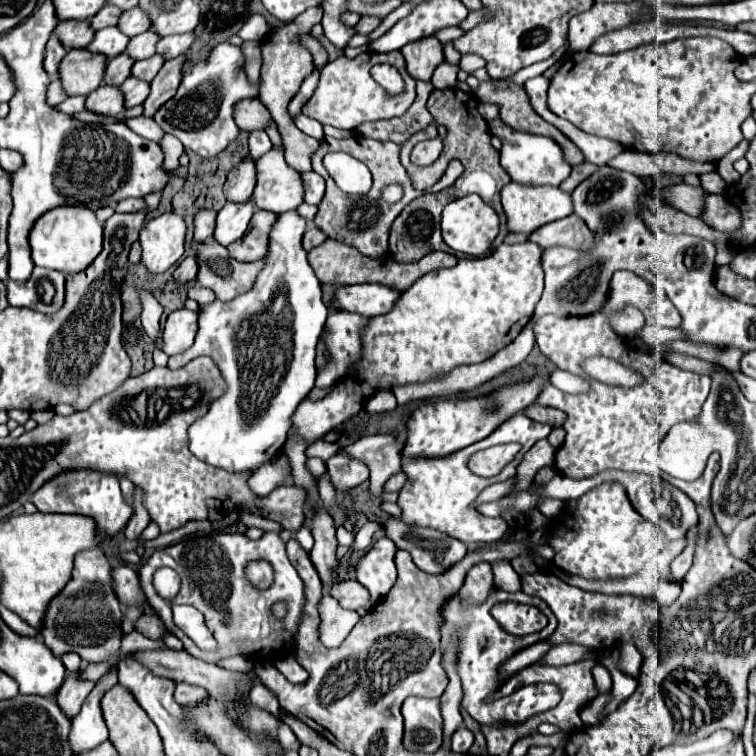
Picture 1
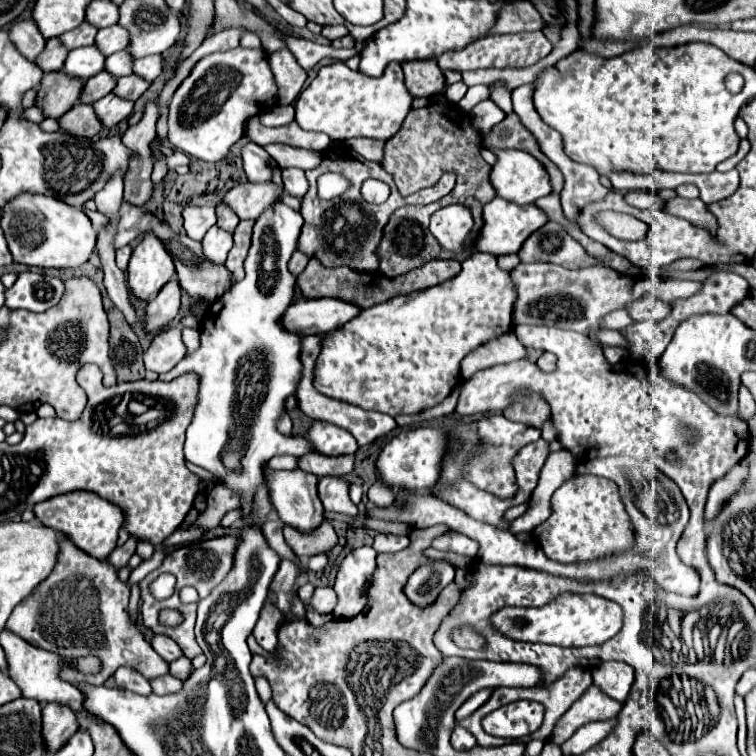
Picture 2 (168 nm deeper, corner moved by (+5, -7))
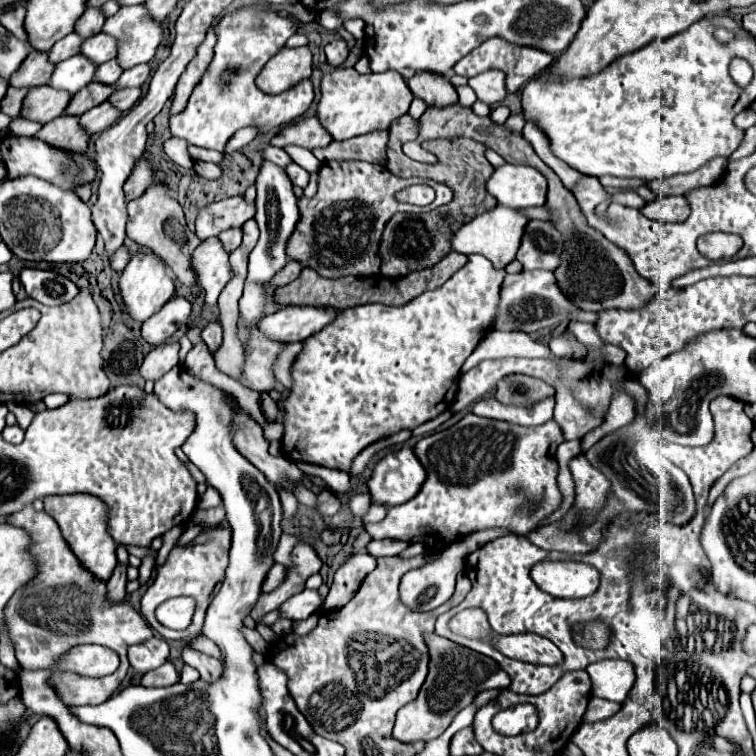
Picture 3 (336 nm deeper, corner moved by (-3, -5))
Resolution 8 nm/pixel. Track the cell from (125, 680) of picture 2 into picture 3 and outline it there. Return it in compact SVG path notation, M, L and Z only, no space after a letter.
M153 637L145 643L139 643L139 645L131 647L129 663L139 675L143 675L143 673L163 665L167 661L167 655L169 655L169 645L165 643L165 639Z

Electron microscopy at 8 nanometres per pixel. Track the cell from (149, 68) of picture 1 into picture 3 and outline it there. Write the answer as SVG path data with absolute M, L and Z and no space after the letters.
M127 87L127 89L117 89L109 97L109 101L119 109L119 111L129 111L139 99L141 99L141 89L139 87Z

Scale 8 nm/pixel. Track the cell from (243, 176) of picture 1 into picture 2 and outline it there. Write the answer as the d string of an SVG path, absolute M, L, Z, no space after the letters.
M219 203L219 207L217 207L217 227L221 227L227 233L233 233L237 223L239 223L239 217L225 203Z

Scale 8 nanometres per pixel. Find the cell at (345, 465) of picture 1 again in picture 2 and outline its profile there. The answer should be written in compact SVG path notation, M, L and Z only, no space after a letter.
M339 477L319 479L319 499L325 511L337 511L343 515L357 515L357 505L349 499L349 483Z

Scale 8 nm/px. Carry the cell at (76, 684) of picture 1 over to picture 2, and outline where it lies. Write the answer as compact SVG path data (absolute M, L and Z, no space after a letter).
M51 703L45 705L45 709L41 711L41 719L43 719L41 735L43 735L45 751L47 755L55 755L67 743L67 739L71 739L71 735L77 731L75 715L69 707Z

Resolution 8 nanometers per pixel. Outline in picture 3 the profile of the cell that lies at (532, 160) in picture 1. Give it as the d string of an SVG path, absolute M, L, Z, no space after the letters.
M505 163L497 167L487 181L487 191L499 205L513 209L527 209L543 205L547 199L547 179L529 165Z

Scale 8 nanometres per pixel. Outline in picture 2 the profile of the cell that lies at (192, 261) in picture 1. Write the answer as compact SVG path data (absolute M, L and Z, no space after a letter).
M173 279L159 291L155 299L147 303L145 317L143 317L143 331L151 333L167 327L177 317L179 307L181 307L181 289L179 283Z

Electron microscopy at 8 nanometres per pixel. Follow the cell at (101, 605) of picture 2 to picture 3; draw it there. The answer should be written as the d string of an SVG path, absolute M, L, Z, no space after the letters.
M27 505L19 513L7 517L7 523L23 527L31 535L31 553L39 559L37 577L31 581L31 585L19 589L19 593L15 593L5 609L7 627L15 645L19 665L23 669L47 669L53 665L53 661L61 657L61 653L69 651L75 645L105 645L117 651L121 659L121 665L113 675L89 679L73 673L61 673L55 675L51 683L67 705L99 705L107 701L107 697L115 693L129 669L127 649L131 645L151 639L153 629L147 625L145 617L133 607L129 599L111 603L111 599L107 597L105 581L95 579L93 573L83 569L81 561L75 559L75 553L63 539L55 519L49 517L45 511L37 513L33 505Z

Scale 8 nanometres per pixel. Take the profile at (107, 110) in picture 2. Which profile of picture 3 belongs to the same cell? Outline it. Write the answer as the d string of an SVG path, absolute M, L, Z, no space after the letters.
M105 101L105 103L101 103L101 105L93 107L93 109L89 109L87 113L83 113L83 115L81 115L81 125L83 125L91 135L95 135L95 133L101 133L101 131L109 129L121 115L123 115L123 113L119 113L119 109L115 109L109 101Z

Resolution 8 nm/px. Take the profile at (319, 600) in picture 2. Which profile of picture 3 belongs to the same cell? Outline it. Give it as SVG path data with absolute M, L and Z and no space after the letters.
M305 589L297 595L293 595L291 599L287 599L279 611L283 617L287 619L293 619L293 621L301 621L301 619L307 619L309 615L313 615L323 603L323 597L319 595L319 591L313 591L313 589Z

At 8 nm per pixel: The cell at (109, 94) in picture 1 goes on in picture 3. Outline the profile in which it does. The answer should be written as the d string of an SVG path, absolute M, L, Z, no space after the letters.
M61 115L43 125L43 129L35 135L41 141L47 141L53 147L85 153L91 135L79 125L77 115Z

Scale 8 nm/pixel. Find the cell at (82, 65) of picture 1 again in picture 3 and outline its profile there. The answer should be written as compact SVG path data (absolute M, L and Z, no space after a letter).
M51 85L33 87L23 101L21 117L39 123L49 123L65 113L69 101L71 101L71 93L67 91L59 91Z

